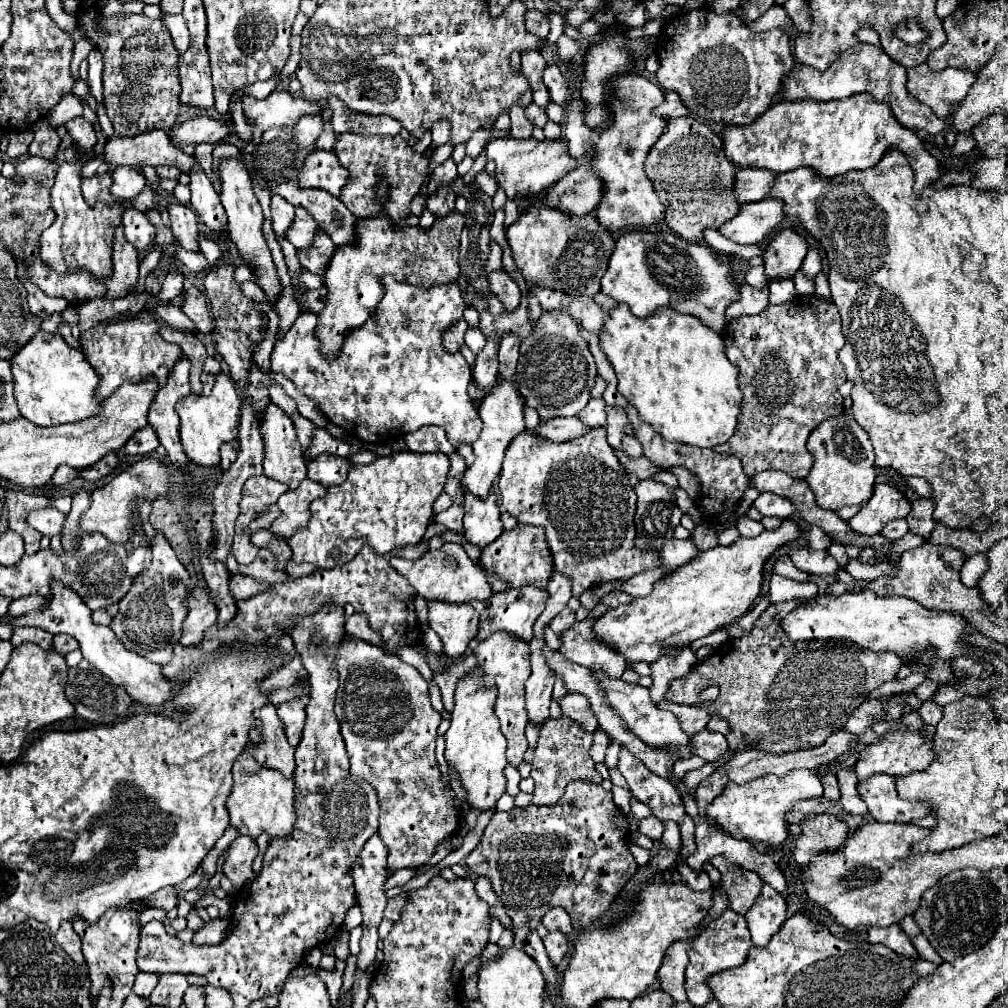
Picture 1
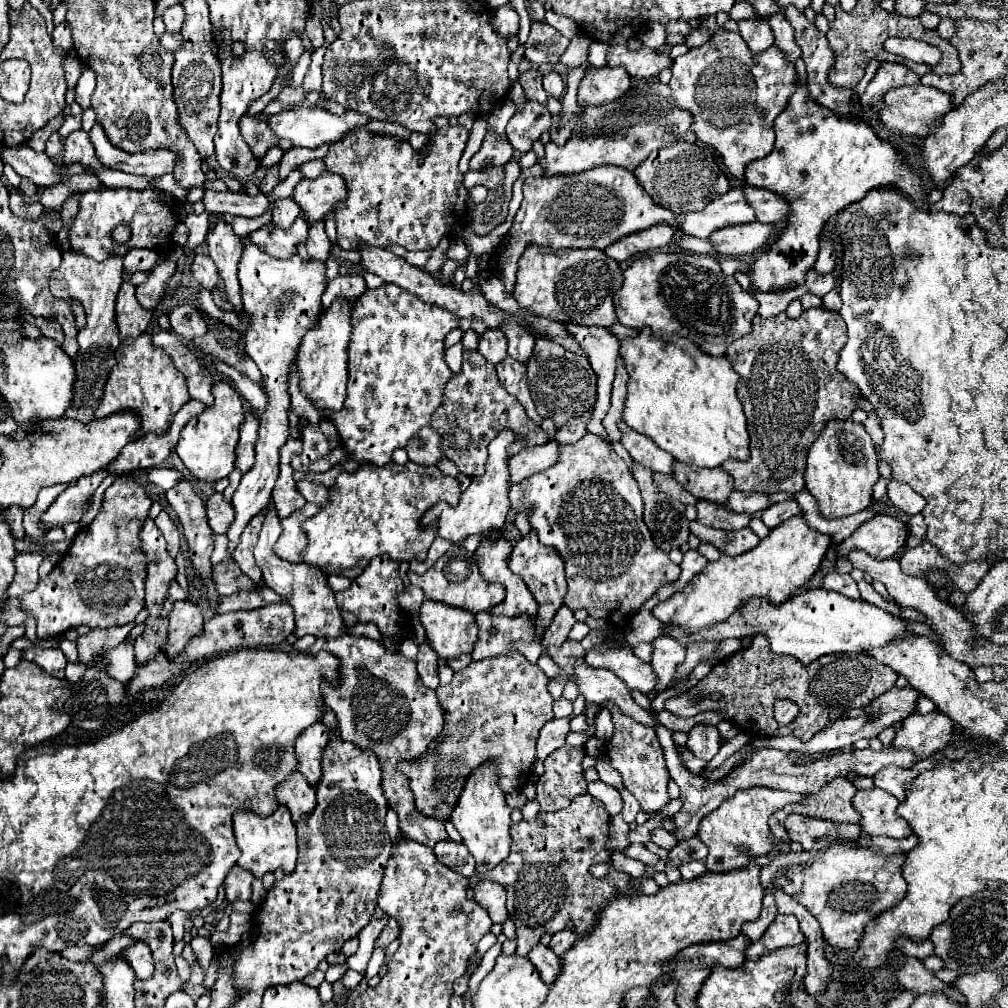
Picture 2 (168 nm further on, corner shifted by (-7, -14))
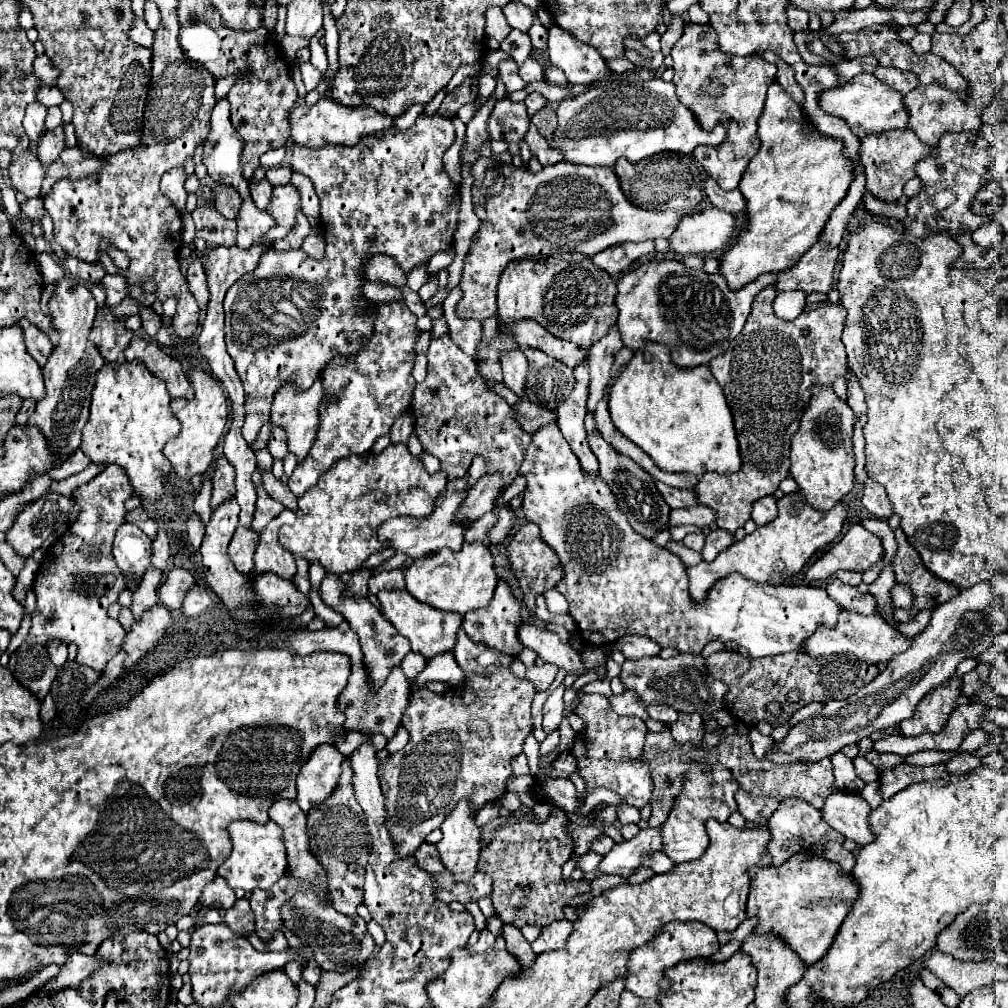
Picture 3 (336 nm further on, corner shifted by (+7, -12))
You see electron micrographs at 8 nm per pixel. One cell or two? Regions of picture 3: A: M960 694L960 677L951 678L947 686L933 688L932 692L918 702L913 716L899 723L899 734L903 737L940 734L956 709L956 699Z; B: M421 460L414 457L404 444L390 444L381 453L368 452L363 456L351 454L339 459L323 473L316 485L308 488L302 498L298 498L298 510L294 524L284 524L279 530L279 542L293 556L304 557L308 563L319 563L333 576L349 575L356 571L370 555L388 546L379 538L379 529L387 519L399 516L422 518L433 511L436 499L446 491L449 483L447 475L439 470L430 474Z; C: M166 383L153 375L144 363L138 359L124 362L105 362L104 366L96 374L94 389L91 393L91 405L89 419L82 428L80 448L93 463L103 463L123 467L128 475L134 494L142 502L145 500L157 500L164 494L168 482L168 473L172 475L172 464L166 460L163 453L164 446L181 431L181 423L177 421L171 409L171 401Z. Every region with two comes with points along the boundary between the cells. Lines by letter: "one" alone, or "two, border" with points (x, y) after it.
A: one
B: one
C: one

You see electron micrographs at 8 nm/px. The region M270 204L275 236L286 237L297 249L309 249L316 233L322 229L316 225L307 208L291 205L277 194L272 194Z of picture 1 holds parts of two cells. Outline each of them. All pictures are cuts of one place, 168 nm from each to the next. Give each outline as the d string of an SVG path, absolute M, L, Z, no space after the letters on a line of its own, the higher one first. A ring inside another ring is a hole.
M272 194L270 200L270 213L272 217L273 231L277 237L286 237L288 229L295 219L295 206L285 198Z
M295 206L295 219L286 234L286 238L293 244L293 247L309 249L315 241L316 233L319 232L322 232L322 229L316 225L315 219L312 218L307 208Z

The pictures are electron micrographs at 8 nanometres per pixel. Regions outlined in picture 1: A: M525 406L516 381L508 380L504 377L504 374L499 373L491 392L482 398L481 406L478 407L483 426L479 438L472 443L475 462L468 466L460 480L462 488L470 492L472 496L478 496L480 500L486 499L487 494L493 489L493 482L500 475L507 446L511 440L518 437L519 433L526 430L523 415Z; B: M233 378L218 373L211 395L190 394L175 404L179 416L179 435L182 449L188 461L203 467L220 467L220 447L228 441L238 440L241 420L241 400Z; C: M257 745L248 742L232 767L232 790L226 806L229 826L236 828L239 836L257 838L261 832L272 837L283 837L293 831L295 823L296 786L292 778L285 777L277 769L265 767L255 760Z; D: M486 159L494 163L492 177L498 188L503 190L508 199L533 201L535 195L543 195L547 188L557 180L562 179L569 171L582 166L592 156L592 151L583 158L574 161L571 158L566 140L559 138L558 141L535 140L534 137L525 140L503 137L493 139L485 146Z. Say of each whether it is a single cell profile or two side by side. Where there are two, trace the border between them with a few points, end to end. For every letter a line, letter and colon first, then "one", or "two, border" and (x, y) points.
A: one
B: one
C: one
D: one

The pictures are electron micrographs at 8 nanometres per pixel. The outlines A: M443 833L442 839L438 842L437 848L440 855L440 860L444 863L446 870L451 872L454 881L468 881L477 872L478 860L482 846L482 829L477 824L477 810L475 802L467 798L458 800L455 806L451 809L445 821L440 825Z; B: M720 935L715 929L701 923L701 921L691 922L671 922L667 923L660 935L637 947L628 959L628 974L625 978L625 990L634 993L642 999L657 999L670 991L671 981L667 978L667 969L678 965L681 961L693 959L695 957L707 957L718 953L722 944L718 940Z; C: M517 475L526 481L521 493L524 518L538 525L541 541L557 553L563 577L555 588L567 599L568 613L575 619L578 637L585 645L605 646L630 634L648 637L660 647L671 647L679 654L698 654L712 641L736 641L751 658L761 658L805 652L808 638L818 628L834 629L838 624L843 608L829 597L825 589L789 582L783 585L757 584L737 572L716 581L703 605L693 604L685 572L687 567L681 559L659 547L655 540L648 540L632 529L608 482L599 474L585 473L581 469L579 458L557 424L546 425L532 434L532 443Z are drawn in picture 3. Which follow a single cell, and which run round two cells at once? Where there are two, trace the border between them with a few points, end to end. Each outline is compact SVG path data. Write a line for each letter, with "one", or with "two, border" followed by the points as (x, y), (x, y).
A: one
B: one
C: one

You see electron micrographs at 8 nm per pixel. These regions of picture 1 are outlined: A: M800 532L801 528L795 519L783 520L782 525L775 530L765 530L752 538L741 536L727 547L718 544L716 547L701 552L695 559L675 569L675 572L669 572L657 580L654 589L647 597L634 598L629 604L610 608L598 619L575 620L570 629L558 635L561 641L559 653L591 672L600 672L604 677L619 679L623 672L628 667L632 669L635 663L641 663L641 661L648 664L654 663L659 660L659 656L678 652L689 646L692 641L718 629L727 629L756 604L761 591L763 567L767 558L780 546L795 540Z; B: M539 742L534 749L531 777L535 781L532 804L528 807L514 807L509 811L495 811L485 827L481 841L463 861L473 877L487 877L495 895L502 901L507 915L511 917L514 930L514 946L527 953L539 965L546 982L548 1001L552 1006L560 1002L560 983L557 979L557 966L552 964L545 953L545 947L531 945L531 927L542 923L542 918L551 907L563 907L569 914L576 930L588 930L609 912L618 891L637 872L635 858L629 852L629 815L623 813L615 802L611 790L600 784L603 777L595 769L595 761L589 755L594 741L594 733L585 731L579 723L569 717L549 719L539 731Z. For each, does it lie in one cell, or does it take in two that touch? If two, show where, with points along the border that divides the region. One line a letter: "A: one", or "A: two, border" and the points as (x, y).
A: two, border (594, 620), (591, 626), (593, 635), (599, 641), (612, 645), (628, 666)
B: two, border (599, 784), (589, 780), (572, 780), (553, 804), (532, 804)

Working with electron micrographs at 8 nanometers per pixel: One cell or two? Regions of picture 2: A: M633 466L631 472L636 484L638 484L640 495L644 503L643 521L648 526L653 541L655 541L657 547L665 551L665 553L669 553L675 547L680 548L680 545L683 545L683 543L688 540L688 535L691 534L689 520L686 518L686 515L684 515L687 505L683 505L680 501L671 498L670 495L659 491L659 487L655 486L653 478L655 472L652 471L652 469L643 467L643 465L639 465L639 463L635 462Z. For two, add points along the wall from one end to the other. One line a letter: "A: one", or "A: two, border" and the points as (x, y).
A: one

